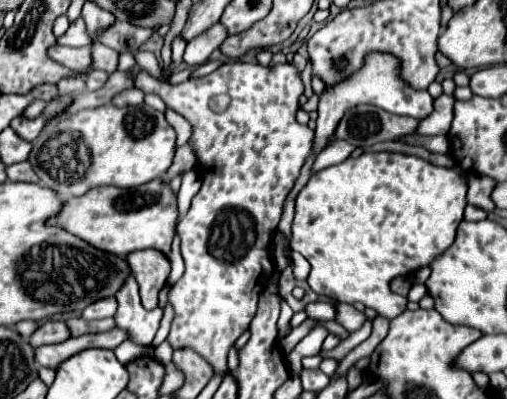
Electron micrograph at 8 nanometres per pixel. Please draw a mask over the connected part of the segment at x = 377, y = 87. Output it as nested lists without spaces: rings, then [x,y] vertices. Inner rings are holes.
[[[369,53],[369,57],[365,59],[365,65],[361,71],[357,71],[355,75],[351,75],[347,81],[335,85],[335,87],[327,87],[327,91],[319,97],[319,119],[317,119],[317,129],[315,129],[315,139],[313,139],[313,153],[309,153],[309,161],[305,161],[301,175],[297,177],[297,185],[293,187],[293,193],[289,193],[287,201],[285,201],[285,211],[283,217],[279,221],[277,231],[283,233],[285,237],[285,257],[289,259],[291,251],[287,249],[289,245],[289,235],[291,235],[291,223],[293,223],[293,213],[295,213],[295,199],[301,193],[301,189],[305,187],[305,183],[311,177],[311,167],[315,163],[315,157],[325,149],[329,137],[335,133],[337,129],[337,121],[341,121],[341,115],[345,115],[345,109],[353,109],[353,105],[377,105],[389,113],[395,115],[407,115],[407,117],[415,117],[415,119],[425,119],[433,113],[433,97],[429,95],[429,91],[415,91],[411,89],[401,75],[397,73],[397,59],[393,59],[387,53]]]

